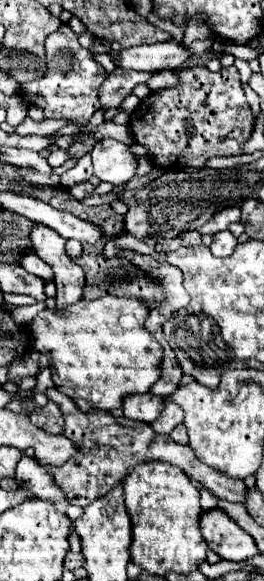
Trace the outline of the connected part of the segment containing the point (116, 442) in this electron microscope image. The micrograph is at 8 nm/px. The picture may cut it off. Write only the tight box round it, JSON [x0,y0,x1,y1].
[45,387,247,507]

